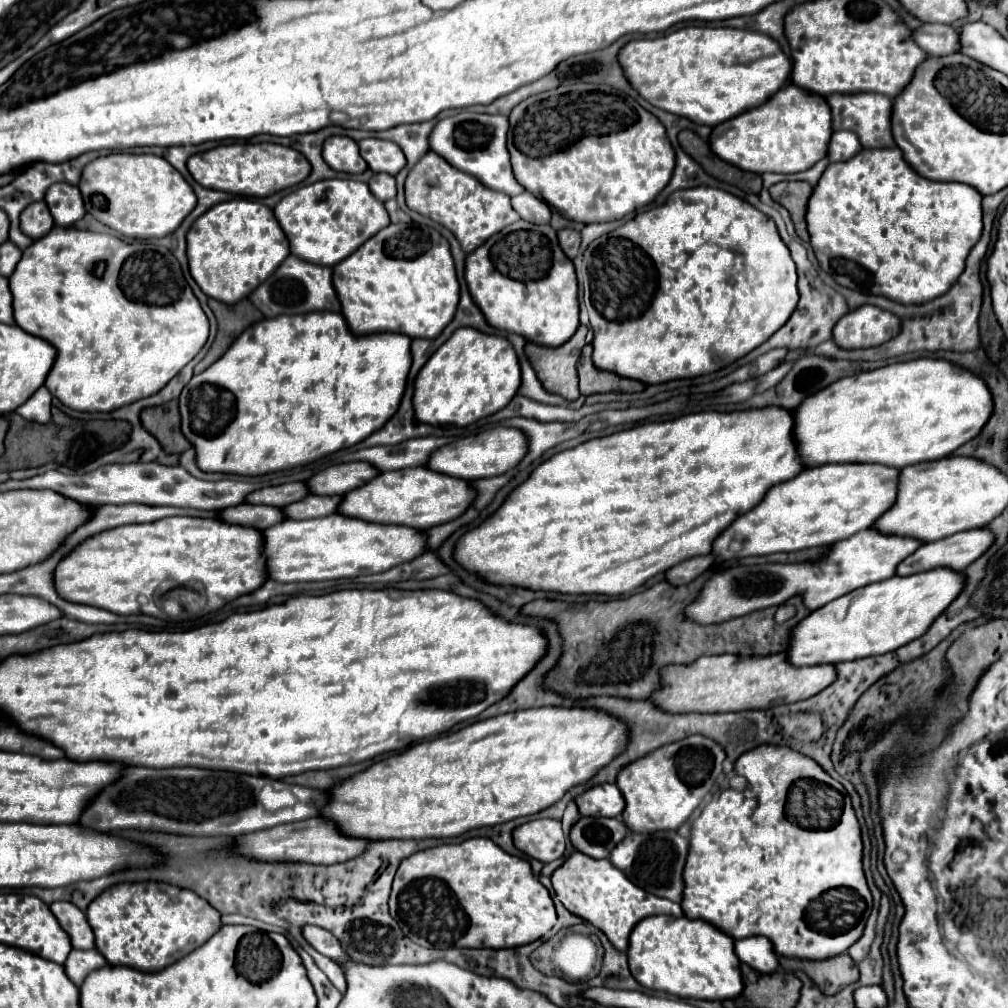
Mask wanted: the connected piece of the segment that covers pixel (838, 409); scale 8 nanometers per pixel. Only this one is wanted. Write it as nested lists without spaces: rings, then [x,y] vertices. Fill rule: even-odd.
[[[923,357],[845,377],[831,383],[827,389],[819,389],[819,393],[803,399],[803,405],[793,411],[793,435],[797,457],[805,467],[831,463],[879,463],[903,469],[907,465],[947,457],[965,441],[979,435],[979,429],[989,415],[991,393],[979,377],[945,359]]]

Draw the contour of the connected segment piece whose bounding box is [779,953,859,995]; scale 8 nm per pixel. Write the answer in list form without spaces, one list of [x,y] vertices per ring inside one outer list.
[[[847,953],[823,961],[799,961],[799,959],[779,957],[779,965],[785,971],[795,971],[795,969],[805,971],[807,977],[811,977],[811,981],[825,995],[835,995],[839,993],[839,989],[843,989],[843,985],[849,985],[851,981],[859,979],[859,969]]]

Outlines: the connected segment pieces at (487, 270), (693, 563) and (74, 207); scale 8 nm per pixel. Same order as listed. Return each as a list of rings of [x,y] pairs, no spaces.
[[[517,221],[493,235],[467,255],[465,281],[491,327],[517,333],[535,345],[559,347],[579,325],[575,269],[549,225]]]
[[[713,555],[693,557],[691,561],[681,561],[673,569],[669,569],[665,575],[665,581],[671,585],[687,585],[711,567],[713,567]]]
[[[55,183],[45,193],[45,203],[51,209],[55,225],[71,227],[85,215],[85,205],[79,189],[69,183]]]

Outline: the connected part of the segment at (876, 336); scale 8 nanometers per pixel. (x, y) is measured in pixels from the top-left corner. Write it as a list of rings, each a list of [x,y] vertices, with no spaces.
[[[863,305],[843,315],[833,327],[833,341],[841,349],[877,347],[899,333],[899,319],[875,305]]]

